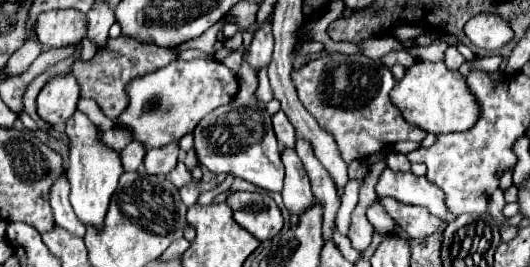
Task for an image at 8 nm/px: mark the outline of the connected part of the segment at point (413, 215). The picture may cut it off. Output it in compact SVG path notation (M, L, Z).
M383 198L381 204L385 206L385 210L391 214L391 218L403 228L403 232L409 238L427 238L447 224L441 218L435 218L423 206L407 206L393 198Z

